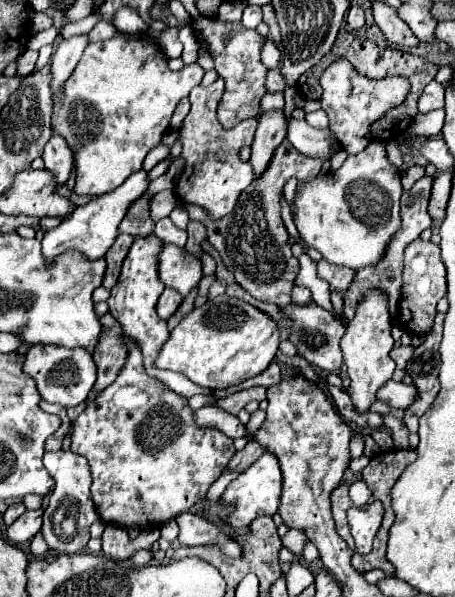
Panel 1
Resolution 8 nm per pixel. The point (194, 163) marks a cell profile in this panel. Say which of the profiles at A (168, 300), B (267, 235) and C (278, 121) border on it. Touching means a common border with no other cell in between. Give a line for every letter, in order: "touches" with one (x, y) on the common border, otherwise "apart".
A: apart
B: touches (208, 210)
C: touches (254, 132)

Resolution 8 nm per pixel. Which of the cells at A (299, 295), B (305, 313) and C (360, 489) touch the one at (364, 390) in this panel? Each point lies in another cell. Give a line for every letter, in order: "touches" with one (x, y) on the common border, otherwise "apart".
A: apart
B: touches (340, 346)
C: apart

